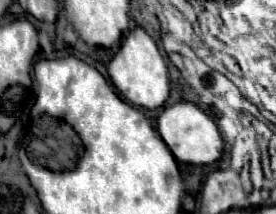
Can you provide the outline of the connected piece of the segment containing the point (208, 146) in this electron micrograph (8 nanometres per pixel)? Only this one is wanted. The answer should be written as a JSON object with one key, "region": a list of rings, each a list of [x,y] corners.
{"region":[[[178,102],[178,104],[166,108],[160,114],[156,128],[178,162],[202,166],[202,164],[212,164],[222,156],[224,142],[222,142],[222,136],[220,136],[216,124],[192,102]]]}

